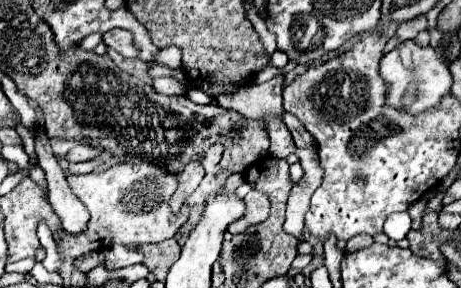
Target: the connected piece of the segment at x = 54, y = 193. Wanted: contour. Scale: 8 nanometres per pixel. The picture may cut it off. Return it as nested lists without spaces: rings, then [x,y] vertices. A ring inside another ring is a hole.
[[[41,119],[35,125],[33,135],[35,135],[35,151],[37,151],[39,167],[45,171],[47,185],[49,185],[49,201],[51,201],[55,213],[59,215],[63,227],[69,233],[79,233],[87,223],[87,209],[71,193],[71,189],[65,181],[65,171],[61,169],[59,161],[53,157],[49,137],[41,125]]]

